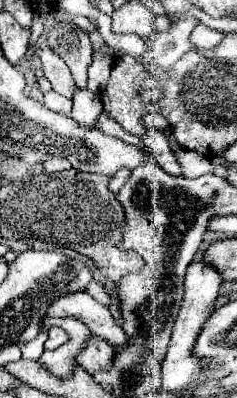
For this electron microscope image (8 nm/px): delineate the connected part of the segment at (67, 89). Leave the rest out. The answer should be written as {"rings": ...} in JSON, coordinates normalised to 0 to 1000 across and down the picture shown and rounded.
{"rings":[[[215,123],[173,128],[165,148],[173,148],[173,173],[181,173],[190,193],[224,214],[224,229],[241,229],[241,234],[257,234],[274,244],[308,244],[316,204],[300,193],[283,163],[266,158],[266,148],[241,133],[224,133]]]}

